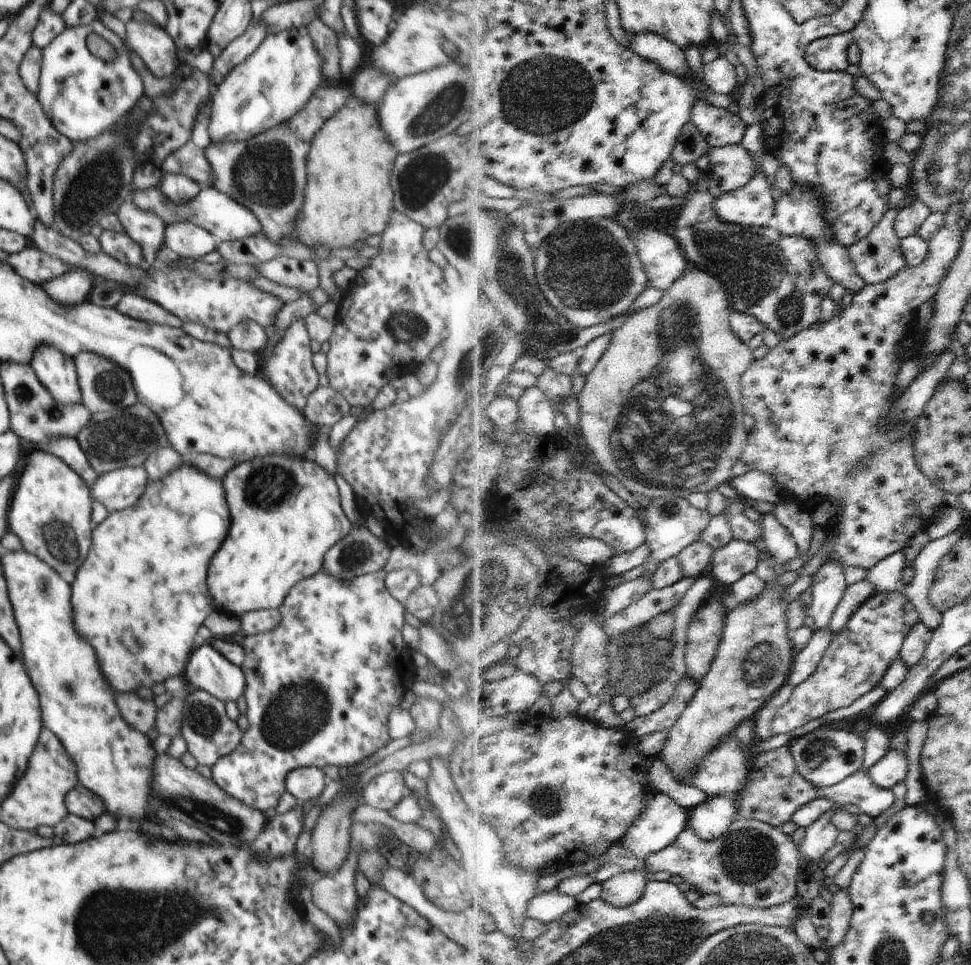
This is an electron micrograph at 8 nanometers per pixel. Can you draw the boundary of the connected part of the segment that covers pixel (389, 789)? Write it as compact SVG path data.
M403 771L380 773L362 789L362 800L368 806L389 811L402 798L412 794L404 781Z

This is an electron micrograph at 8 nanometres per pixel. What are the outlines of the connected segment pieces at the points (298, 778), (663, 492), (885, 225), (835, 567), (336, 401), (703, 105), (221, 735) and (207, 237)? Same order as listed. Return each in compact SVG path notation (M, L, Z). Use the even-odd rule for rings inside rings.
M302 767L287 774L285 790L300 802L311 801L324 790L328 779L322 769Z
M693 266L666 290L659 303L647 309L640 309L640 312L636 312L634 316L630 316L626 320L626 324L620 330L616 330L610 350L587 377L585 387L578 396L580 429L595 460L637 496L644 494L653 500L660 497L688 498L696 492L708 493L733 479L732 468L742 460L751 435L751 431L747 431L744 427L747 412L744 404L742 378L750 370L755 359L754 349L750 348L749 343L744 342L735 330L732 330L730 322L732 313L735 312L732 304L732 298L729 297L728 290L720 279L712 276L707 270Z
M910 190L908 198L904 198L904 202L900 206L896 206L894 210L889 210L888 214L884 216L884 220L863 241L850 247L850 256L856 264L856 270L868 285L888 282L891 278L898 276L902 270L908 268L909 262L904 254L903 239L896 230L896 222L900 212L906 206L910 206L915 198L914 193Z
M827 560L813 582L813 602L809 615L816 618L816 629L830 626L838 607L849 589L846 568L838 560Z
M318 386L307 398L306 418L316 425L334 426L350 412L350 404L342 394L330 386Z
M704 94L698 96L692 114L694 114L693 121L704 133L713 149L742 144L749 127L738 114L706 102Z
M189 688L187 695L184 697L184 704L182 704L182 738L186 740L186 744L188 744L187 751L196 758L198 765L214 766L223 756L234 752L238 748L238 744L240 744L242 736L246 732L246 730L238 726L236 720L228 717L224 707L225 703L223 701L218 700L218 698L205 690Z
M172 222L166 225L164 242L165 246L184 259L201 259L218 245L211 232L194 222Z

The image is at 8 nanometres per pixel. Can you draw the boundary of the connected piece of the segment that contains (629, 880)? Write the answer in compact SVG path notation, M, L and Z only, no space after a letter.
M642 870L626 871L615 875L602 884L601 897L618 908L628 908L638 904L646 896L650 884L646 876L648 875Z

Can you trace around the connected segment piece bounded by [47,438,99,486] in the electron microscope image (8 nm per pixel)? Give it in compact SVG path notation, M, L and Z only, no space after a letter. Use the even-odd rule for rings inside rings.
M54 438L48 444L47 451L64 460L88 486L92 486L98 480L99 474L90 466L77 438Z

